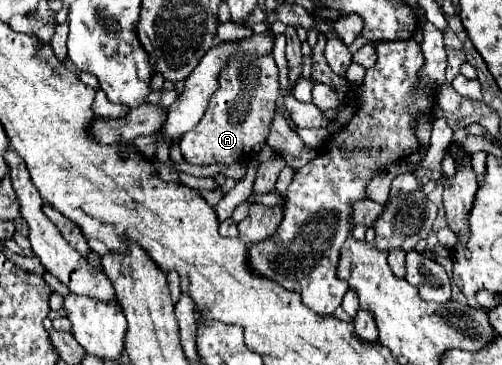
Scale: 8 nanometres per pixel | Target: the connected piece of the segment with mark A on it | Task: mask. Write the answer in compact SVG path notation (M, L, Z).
M272 54L268 56L236 56L220 72L220 88L198 126L184 134L180 150L190 164L234 164L250 158L254 146L264 144L276 114L278 70Z

